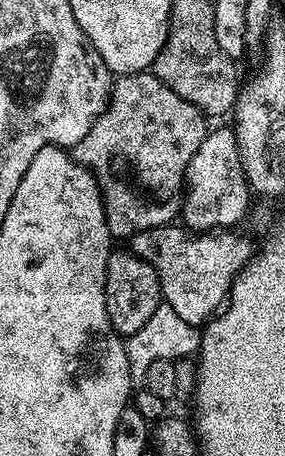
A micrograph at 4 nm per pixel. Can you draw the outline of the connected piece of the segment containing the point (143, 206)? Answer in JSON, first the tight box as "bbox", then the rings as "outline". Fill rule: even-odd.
{"bbox":[73,71,209,238],"outline":[[[154,71],[129,72],[120,75],[111,86],[111,103],[93,122],[89,134],[73,145],[75,161],[95,175],[99,191],[103,194],[103,205],[107,211],[107,225],[112,237],[130,238],[141,230],[170,224],[180,215],[183,193],[187,179],[187,167],[197,154],[197,146],[205,142],[209,131],[208,117],[193,102],[185,102],[181,94],[173,94],[165,82],[155,76]]]}

